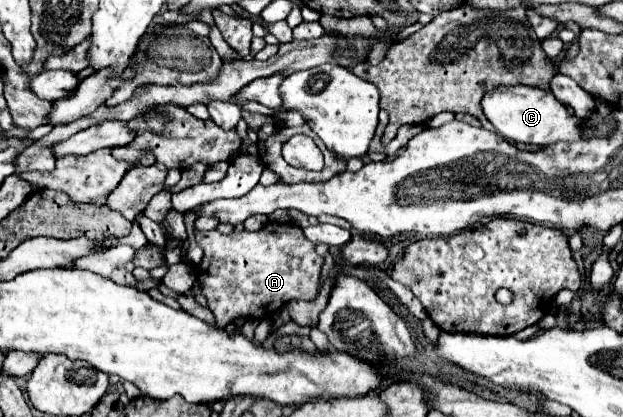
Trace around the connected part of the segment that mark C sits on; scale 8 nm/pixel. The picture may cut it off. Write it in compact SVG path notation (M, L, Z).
M515 85L515 87L497 87L483 97L483 111L491 125L507 139L521 141L531 145L549 145L557 141L575 141L581 137L583 121L567 111L563 103L555 99L551 91L543 91L537 87Z

